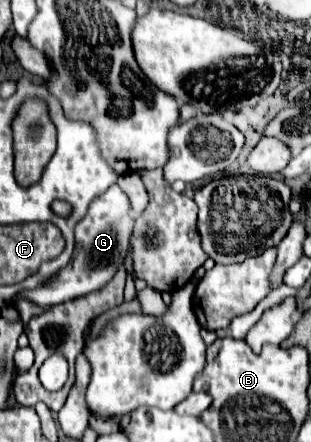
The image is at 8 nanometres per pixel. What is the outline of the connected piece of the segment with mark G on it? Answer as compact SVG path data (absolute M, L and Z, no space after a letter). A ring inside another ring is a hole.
M110 185L100 197L96 197L90 203L88 215L76 225L76 249L72 263L68 263L68 267L64 267L58 275L54 275L48 285L32 291L22 291L22 295L38 305L56 305L68 299L76 299L78 295L86 295L90 291L98 291L100 287L104 287L104 283L108 283L108 279L112 279L116 267L124 263L132 223L134 217L130 215L124 191L120 191L118 185Z

